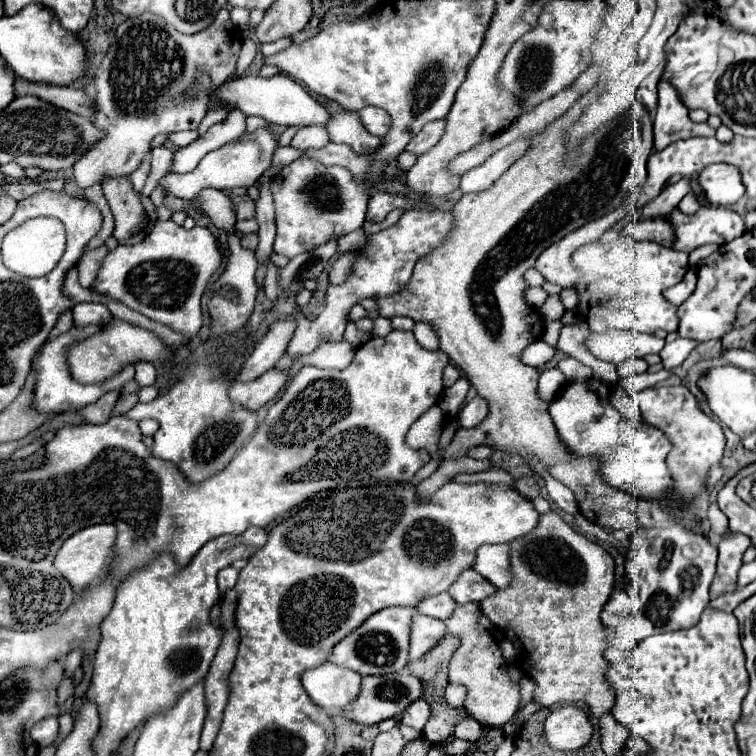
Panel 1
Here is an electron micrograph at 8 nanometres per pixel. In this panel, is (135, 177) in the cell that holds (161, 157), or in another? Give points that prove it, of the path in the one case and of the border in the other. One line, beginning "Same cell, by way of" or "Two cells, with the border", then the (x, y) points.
Two cells, with the border (141, 193), (142, 188), (144, 187), (146, 180), (148, 179), (149, 171), (151, 171), (151, 163), (149, 161), (148, 156)

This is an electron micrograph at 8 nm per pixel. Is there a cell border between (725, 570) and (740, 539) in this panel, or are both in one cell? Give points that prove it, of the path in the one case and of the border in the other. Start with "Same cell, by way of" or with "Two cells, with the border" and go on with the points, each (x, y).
Same cell, by way of (723, 558)

